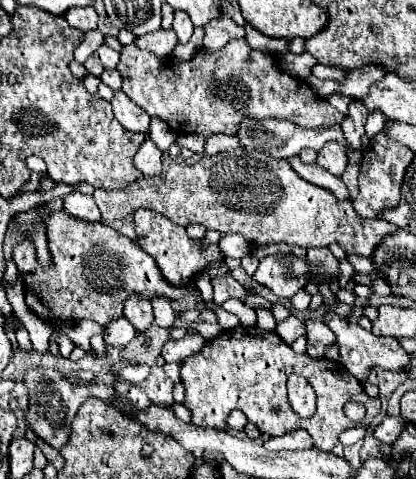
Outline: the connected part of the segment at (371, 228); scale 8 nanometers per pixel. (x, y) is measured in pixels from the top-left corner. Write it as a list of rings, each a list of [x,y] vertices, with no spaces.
[[[243,147],[235,151],[227,151],[227,153],[217,153],[213,157],[203,157],[195,165],[171,163],[165,175],[139,179],[121,191],[95,189],[93,199],[97,207],[101,209],[105,223],[133,215],[139,207],[143,207],[143,209],[155,209],[163,213],[167,219],[171,219],[175,225],[181,225],[181,227],[199,223],[223,235],[241,233],[247,239],[247,243],[253,243],[253,245],[287,243],[287,245],[297,245],[297,247],[329,247],[331,243],[339,243],[345,249],[345,253],[363,255],[363,257],[371,257],[373,247],[377,247],[377,243],[381,243],[385,235],[393,235],[393,231],[397,231],[397,227],[381,219],[363,219],[361,215],[357,215],[357,211],[353,211],[353,203],[349,199],[343,199],[339,203],[331,191],[325,191],[313,183],[303,181],[289,167],[285,159],[273,159],[271,155],[265,155],[263,151],[245,151]]]

